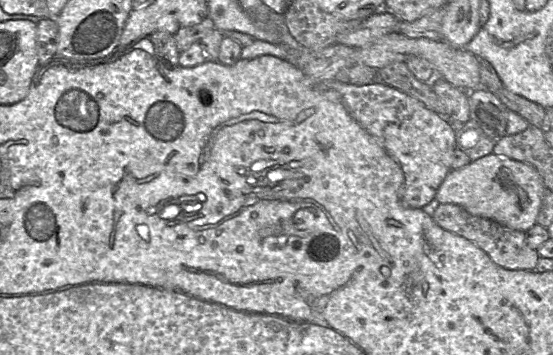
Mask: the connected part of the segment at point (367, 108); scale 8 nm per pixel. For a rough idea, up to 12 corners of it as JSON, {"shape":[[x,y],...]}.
{"shape":[[331,81],[421,209],[450,172],[455,128],[385,84]]}

